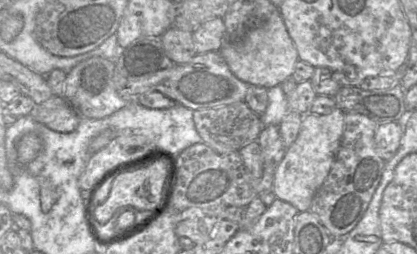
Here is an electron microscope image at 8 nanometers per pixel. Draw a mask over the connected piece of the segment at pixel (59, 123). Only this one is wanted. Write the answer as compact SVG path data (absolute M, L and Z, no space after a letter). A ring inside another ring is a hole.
M52 96L45 102L35 105L30 115L36 122L60 133L73 132L80 120L77 112L61 96Z

